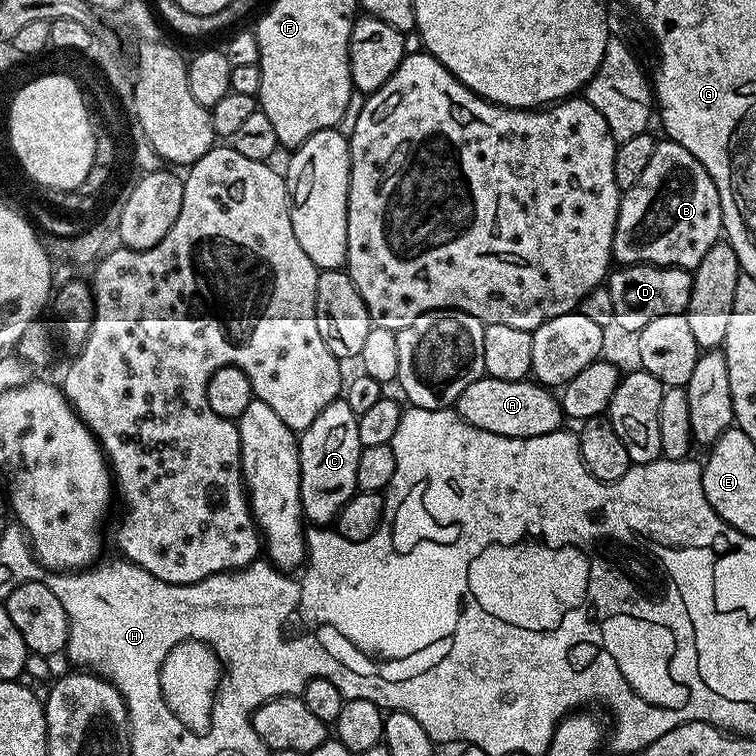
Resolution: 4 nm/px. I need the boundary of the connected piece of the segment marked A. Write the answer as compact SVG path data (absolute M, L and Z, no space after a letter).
M481 378L470 382L470 386L462 390L454 405L454 411L466 422L470 422L470 426L490 430L490 434L541 436L561 431L563 424L560 423L565 423L566 420L564 413L560 411L559 399L548 392L551 391L547 387L537 386L531 379L506 382Z

